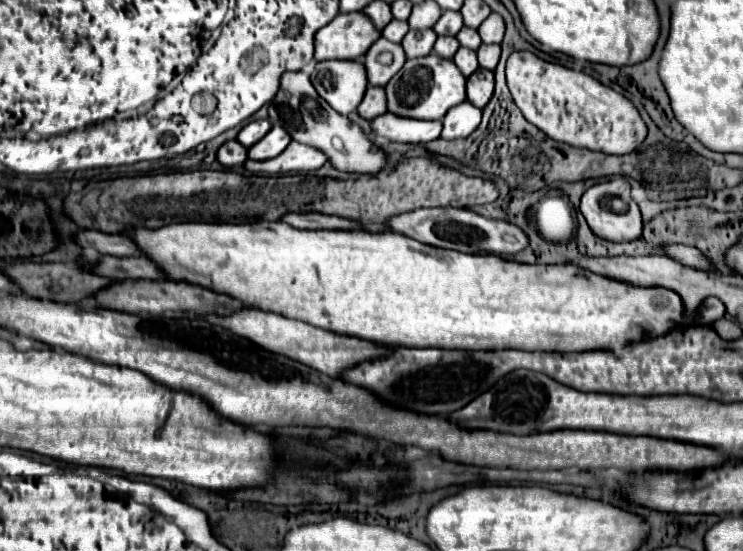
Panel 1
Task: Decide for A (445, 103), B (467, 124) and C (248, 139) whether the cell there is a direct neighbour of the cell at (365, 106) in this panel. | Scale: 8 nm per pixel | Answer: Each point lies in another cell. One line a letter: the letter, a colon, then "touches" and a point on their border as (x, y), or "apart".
A: touches (386, 98)
B: apart
C: apart

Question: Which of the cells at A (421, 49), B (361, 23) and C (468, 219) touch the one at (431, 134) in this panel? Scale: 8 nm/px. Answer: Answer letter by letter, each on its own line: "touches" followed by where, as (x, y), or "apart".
A: apart
B: apart
C: apart

